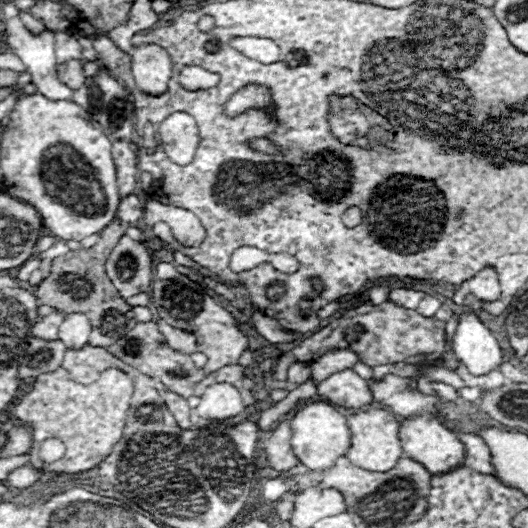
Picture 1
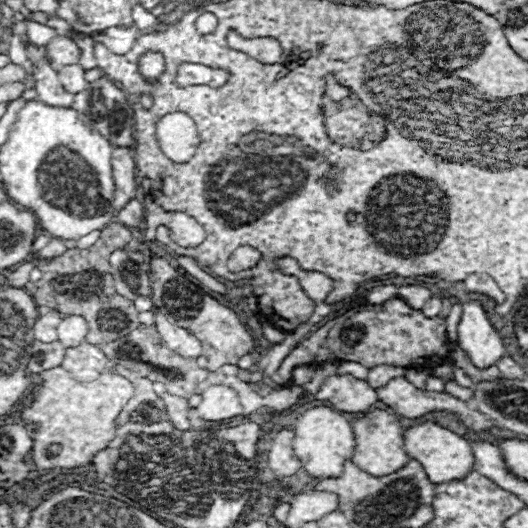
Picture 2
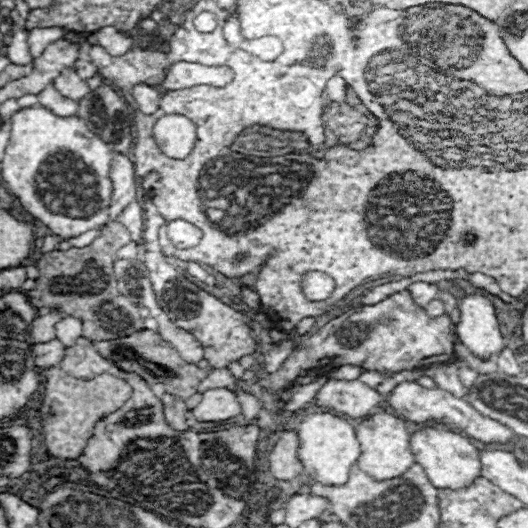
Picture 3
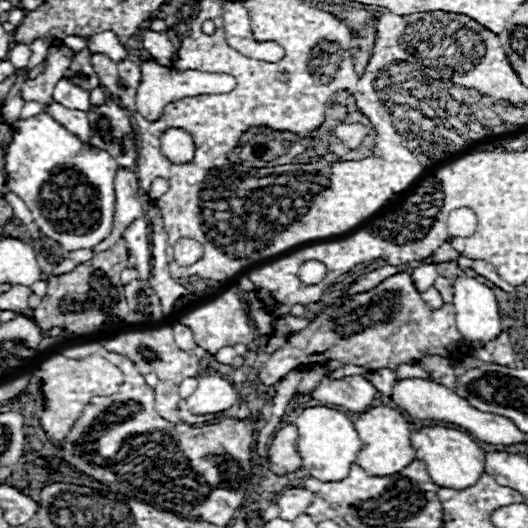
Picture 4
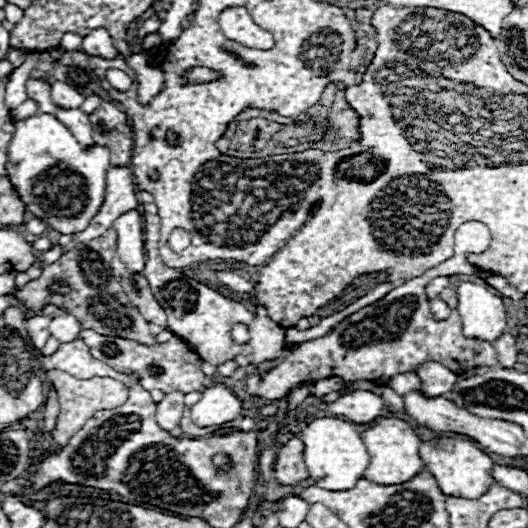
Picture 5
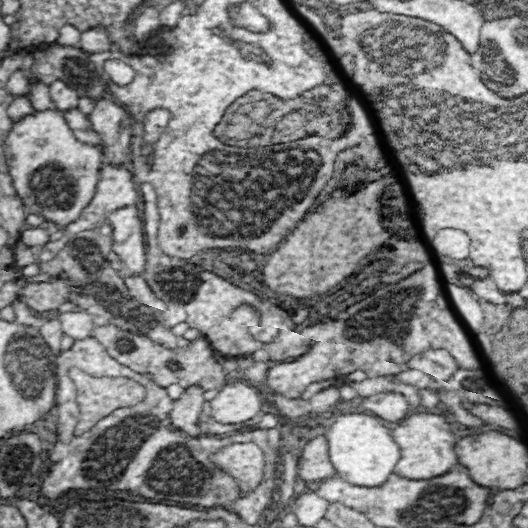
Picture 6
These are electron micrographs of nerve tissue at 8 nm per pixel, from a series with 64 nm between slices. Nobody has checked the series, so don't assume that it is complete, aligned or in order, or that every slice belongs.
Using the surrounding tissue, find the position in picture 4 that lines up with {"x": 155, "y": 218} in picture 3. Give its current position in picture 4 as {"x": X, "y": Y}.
{"x": 162, "y": 231}

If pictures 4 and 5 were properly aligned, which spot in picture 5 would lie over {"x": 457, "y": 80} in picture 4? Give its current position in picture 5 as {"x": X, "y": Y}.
{"x": 453, "y": 72}

